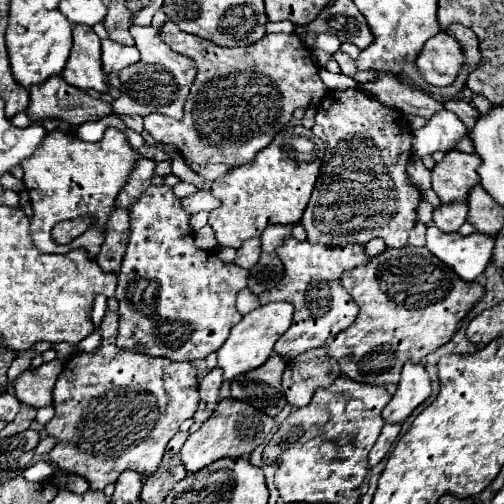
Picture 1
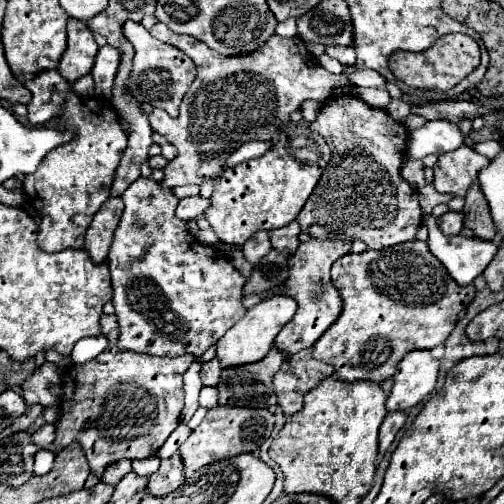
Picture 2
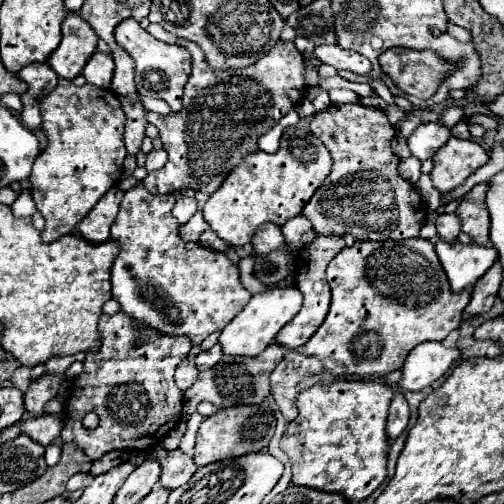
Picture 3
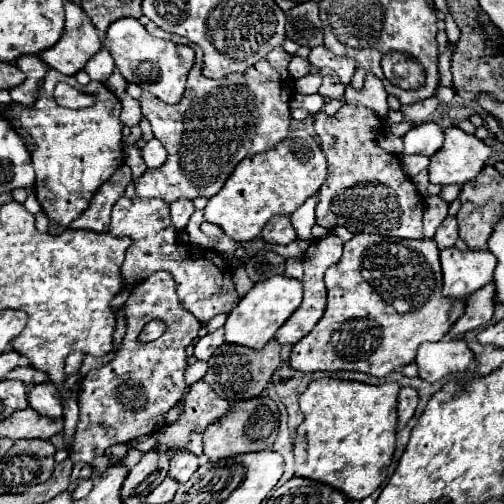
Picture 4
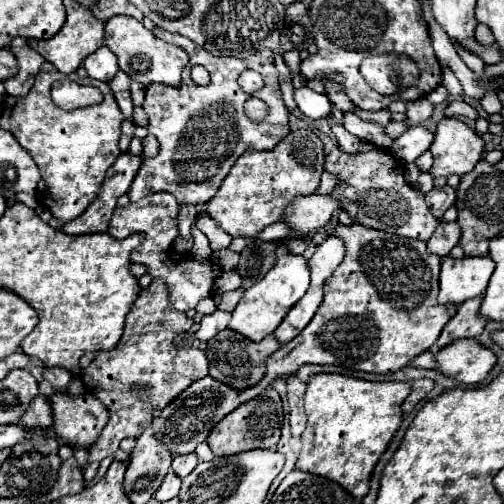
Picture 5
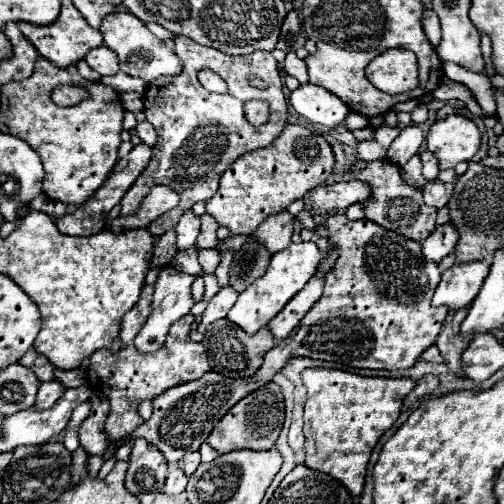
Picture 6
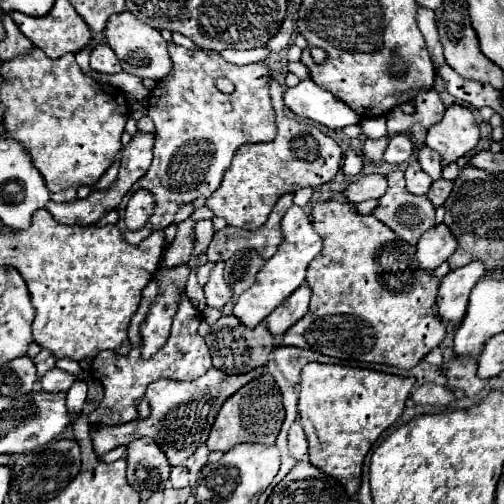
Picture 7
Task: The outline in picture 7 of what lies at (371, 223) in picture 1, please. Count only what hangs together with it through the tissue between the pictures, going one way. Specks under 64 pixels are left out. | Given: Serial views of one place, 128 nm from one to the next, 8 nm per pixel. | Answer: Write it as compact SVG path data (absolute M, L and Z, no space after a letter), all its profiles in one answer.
M394 168L386 174L388 188L378 200L372 216L394 230L402 240L416 246L420 236L434 226L434 208L426 196L414 196L404 188L404 170Z

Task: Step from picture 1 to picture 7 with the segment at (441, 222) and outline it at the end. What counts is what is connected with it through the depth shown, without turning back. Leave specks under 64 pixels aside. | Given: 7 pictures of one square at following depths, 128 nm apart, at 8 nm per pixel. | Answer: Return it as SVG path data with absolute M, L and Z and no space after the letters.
M438 224L428 232L424 232L416 246L418 248L416 258L420 262L420 268L430 272L438 268L442 262L446 262L452 256L452 252L456 250L456 244L458 244L456 238L444 224Z

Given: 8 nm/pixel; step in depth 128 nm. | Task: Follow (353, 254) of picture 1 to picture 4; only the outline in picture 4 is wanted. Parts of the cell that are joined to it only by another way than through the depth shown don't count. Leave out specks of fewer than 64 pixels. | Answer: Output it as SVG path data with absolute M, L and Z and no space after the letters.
M328 234L324 240L314 240L308 250L302 256L302 264L304 264L304 300L300 304L300 308L286 320L284 326L280 326L280 330L276 332L276 340L280 344L296 344L300 342L322 318L324 310L326 310L326 286L324 286L324 272L328 266L332 266L334 262L338 262L342 256L342 240L336 234Z

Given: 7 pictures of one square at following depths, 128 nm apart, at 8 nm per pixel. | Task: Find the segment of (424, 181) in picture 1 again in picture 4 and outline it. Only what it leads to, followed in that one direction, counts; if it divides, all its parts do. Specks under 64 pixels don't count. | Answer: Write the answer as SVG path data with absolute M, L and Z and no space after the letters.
M402 156L402 170L408 178L414 178L418 172L422 172L424 168L428 168L430 160L424 156Z

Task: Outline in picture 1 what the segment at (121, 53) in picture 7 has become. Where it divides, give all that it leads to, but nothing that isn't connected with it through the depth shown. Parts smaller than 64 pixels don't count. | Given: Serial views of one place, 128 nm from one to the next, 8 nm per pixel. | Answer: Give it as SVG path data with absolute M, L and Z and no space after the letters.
M132 26L130 28L132 38L136 40L136 48L140 50L140 62L124 68L120 72L120 96L112 102L112 108L116 114L164 114L180 120L184 116L184 102L188 98L190 86L196 78L196 64L178 52L174 52L168 44L164 44L158 36L158 30L152 26Z

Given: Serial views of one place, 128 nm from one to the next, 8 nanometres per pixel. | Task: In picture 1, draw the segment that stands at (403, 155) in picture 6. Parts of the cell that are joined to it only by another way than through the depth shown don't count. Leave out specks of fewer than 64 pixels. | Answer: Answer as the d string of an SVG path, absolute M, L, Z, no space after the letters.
M442 110L436 112L424 128L412 132L412 148L418 158L434 154L436 150L448 152L462 136L466 136L466 126L462 124L462 120L454 112Z

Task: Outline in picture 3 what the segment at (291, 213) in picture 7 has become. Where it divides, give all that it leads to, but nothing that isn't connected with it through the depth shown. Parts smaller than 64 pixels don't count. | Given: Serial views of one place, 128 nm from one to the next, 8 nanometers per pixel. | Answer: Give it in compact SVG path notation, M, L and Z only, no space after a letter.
M272 288L262 294L254 294L246 308L220 332L218 344L222 352L228 356L258 356L264 352L268 344L272 344L274 336L300 312L302 294L298 288Z

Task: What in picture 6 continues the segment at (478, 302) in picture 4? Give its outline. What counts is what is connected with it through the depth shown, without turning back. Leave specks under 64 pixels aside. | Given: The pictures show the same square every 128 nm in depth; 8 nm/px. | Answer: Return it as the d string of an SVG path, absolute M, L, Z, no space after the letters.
M468 308L456 310L456 312L446 320L440 336L436 338L436 346L438 346L440 354L444 356L448 368L450 368L454 374L458 374L458 376L464 376L464 374L462 374L462 368L460 368L460 356L462 356L464 348L466 348L468 342L470 342L468 336L462 336L462 334L460 334L460 324L462 324L462 320L466 318L466 314L468 314Z

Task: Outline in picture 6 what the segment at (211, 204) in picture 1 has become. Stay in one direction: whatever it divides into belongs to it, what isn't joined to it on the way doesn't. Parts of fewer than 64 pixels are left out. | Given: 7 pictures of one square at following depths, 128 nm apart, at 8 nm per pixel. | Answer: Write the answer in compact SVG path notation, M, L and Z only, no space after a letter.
M192 210L184 212L184 218L178 222L176 226L176 234L178 234L178 248L186 250L188 246L192 246L192 236L196 238L200 234L200 220L194 216Z

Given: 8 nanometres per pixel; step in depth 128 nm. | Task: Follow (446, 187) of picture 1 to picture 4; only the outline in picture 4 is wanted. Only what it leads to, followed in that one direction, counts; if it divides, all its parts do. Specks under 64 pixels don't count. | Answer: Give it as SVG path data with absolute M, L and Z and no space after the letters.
M456 126L444 130L444 138L444 146L430 158L430 182L462 186L474 180L490 158L490 146L476 136L460 132Z

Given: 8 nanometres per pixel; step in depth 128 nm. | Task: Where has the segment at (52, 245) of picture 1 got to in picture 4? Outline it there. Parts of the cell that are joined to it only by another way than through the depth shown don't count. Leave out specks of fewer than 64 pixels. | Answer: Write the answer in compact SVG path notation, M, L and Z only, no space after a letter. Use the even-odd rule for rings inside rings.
M50 70L32 108L12 104L12 122L36 142L32 152L32 166L36 170L34 192L42 212L48 216L48 232L56 236L88 208L98 188L124 164L120 100L102 82L80 86L74 76ZM58 82L68 82L78 92L92 94L96 98L94 104L80 110L58 106L52 94Z

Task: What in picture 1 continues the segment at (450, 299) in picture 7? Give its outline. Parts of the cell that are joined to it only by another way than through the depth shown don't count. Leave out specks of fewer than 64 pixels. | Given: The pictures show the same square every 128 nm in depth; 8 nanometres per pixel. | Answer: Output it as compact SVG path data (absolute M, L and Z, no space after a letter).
M436 226L426 232L426 248L448 264L462 280L472 282L492 260L494 238L482 232L462 236L458 232L444 234Z

